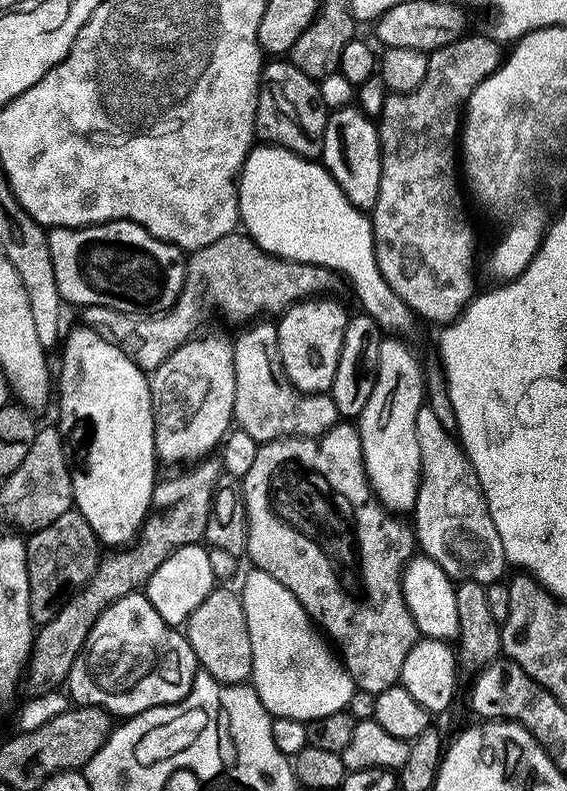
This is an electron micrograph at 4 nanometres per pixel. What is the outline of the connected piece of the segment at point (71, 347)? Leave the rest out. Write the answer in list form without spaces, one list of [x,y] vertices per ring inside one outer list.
[[[79,327],[69,336],[67,333],[62,344],[64,361],[60,364],[60,372],[58,368],[58,427],[72,465],[75,511],[86,518],[86,522],[95,530],[101,545],[109,544],[109,549],[119,550],[136,539],[157,499],[155,496],[158,461],[154,438],[152,386],[146,373],[108,337],[90,327]]]

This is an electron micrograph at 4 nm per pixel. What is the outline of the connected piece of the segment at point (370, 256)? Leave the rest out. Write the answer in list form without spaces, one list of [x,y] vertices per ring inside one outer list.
[[[259,145],[240,175],[241,225],[260,248],[283,260],[318,265],[342,275],[344,268],[377,268],[371,217],[353,206],[327,168],[272,145]]]

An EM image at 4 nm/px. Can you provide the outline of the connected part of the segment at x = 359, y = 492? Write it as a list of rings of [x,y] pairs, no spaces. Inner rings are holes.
[[[341,422],[331,428],[324,436],[317,440],[275,440],[263,445],[259,449],[254,466],[242,480],[244,490],[244,505],[248,519],[248,550],[247,559],[252,559],[251,567],[258,571],[270,574],[271,578],[280,582],[286,590],[298,598],[298,602],[305,608],[306,614],[312,619],[313,624],[334,645],[335,651],[342,657],[342,663],[353,678],[355,687],[362,692],[369,692],[376,697],[386,690],[397,687],[403,681],[406,658],[414,650],[418,633],[416,619],[412,617],[410,606],[404,597],[404,569],[409,560],[418,552],[416,533],[411,527],[403,524],[399,515],[393,514],[380,503],[376,493],[368,484],[368,475],[364,465],[362,446],[358,443],[358,428],[355,423]]]

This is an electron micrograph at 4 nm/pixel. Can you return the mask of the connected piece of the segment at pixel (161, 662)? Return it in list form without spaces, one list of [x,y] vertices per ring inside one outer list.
[[[137,594],[114,602],[114,606],[98,618],[94,630],[90,630],[90,638],[86,638],[86,646],[82,646],[82,654],[78,654],[70,670],[66,692],[76,699],[75,703],[81,708],[101,708],[113,718],[131,718],[155,708],[180,704],[192,693],[194,682],[201,672],[187,635],[179,627],[168,625],[147,595]]]

